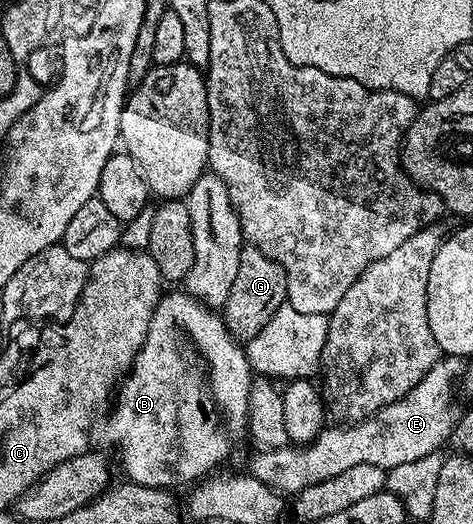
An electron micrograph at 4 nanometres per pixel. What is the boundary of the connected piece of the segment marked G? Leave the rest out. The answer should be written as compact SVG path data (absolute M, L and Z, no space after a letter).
M246 244L240 250L240 266L232 281L232 294L228 294L228 302L220 312L231 336L239 342L256 338L256 334L264 330L268 318L272 318L272 314L276 314L276 310L280 310L280 306L287 303L287 290L288 282L280 262L268 258L266 254L256 250L256 246Z

